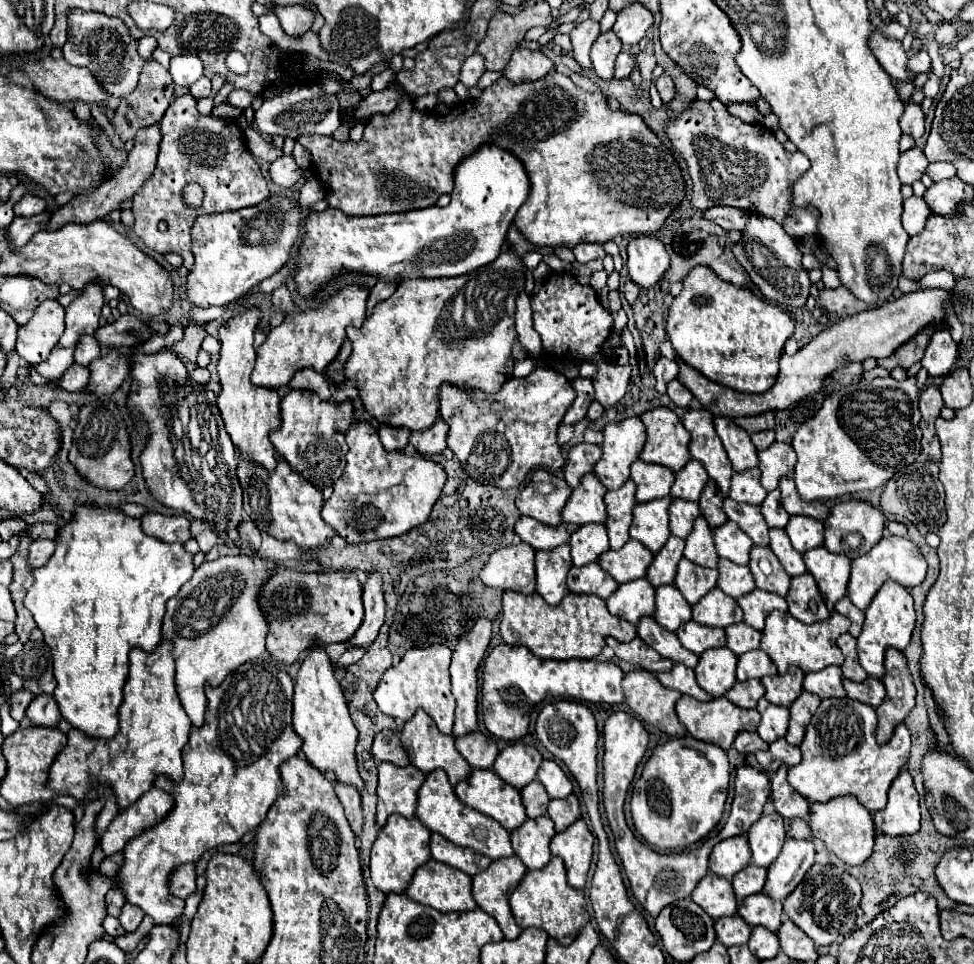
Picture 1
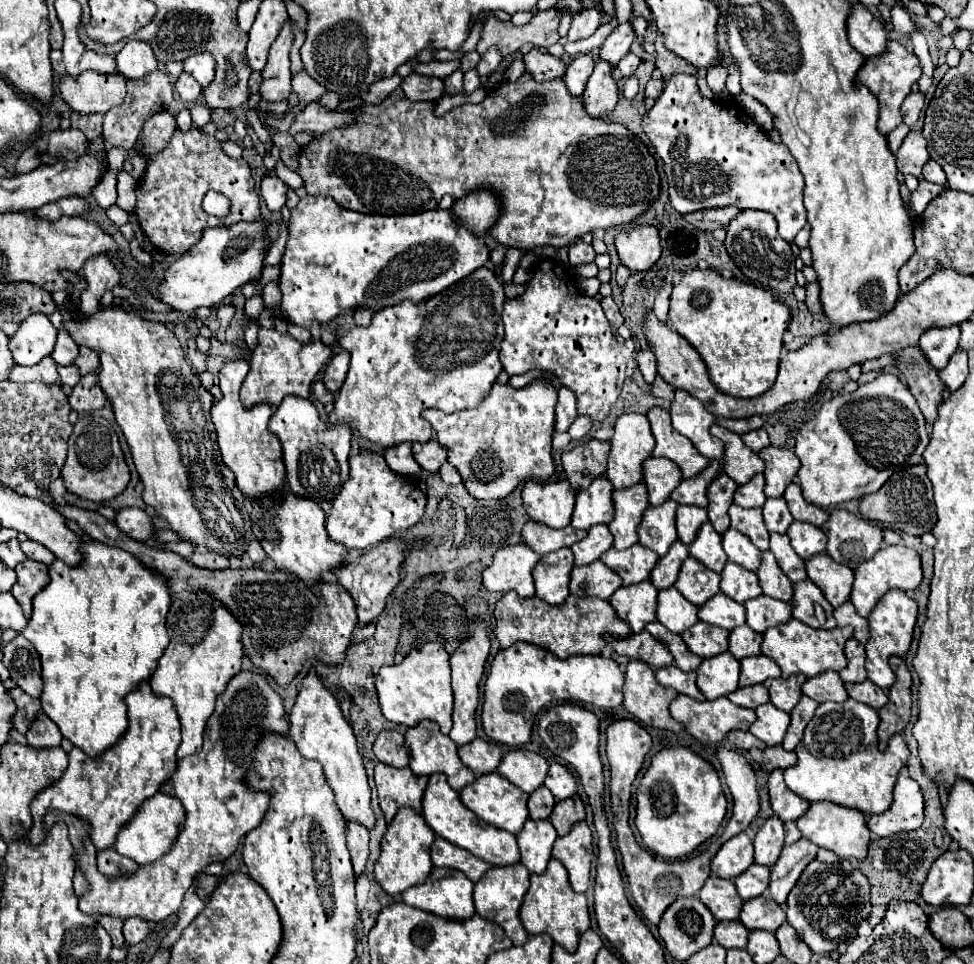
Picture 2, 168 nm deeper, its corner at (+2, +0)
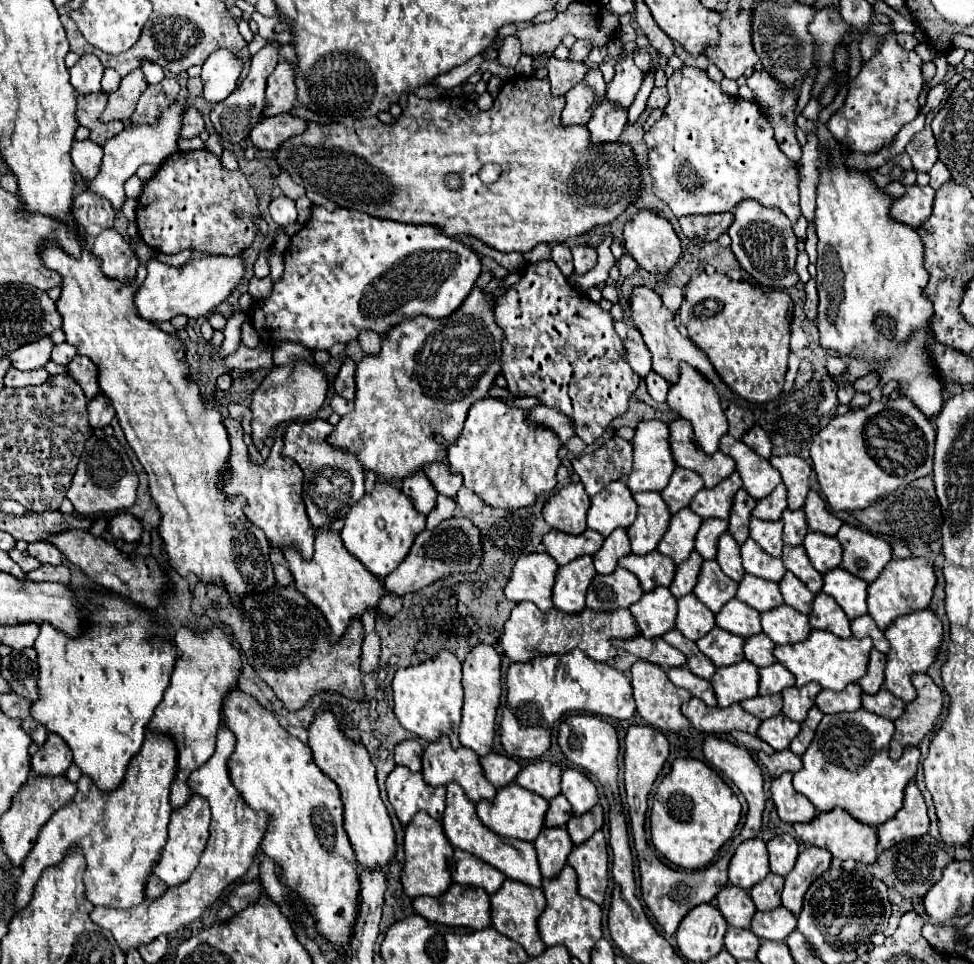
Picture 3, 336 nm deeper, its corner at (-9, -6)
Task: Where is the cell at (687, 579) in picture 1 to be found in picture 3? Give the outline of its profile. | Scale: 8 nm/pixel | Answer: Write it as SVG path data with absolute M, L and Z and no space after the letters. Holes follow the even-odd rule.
M705 560L699 572L697 586L693 594L713 612L717 614L725 602L729 602L737 592L737 582L723 574L715 560Z

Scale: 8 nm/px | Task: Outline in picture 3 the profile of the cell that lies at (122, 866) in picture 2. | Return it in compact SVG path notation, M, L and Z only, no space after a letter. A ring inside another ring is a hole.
M149 876L147 886L145 886L145 896L147 896L147 898L161 896L161 894L163 894L163 890L167 890L167 886L165 886L157 876Z

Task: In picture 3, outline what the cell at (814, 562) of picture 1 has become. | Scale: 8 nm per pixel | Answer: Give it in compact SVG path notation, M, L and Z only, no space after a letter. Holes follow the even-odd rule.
M833 568L823 574L823 592L833 596L845 614L853 620L867 612L867 582L853 576L845 568Z

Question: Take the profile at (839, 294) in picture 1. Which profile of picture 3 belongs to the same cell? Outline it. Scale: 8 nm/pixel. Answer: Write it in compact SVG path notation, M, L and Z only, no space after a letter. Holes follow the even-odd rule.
M811 278L807 284L805 284L805 294L807 294L807 300L805 300L805 314L811 322L817 320L817 306L819 306L819 294L817 294L817 288L815 288L815 280Z

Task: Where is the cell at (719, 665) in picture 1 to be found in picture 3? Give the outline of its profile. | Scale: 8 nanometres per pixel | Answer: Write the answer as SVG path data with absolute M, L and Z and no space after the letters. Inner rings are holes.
M749 660L717 668L711 678L717 702L723 708L745 698L753 698L757 694L757 682L759 682L757 666L753 666Z

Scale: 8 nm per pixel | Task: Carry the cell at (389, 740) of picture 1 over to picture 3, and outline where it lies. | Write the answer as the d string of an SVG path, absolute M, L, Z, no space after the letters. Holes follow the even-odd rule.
M405 740L395 746L395 762L411 768L413 772L421 772L421 754L423 748L417 740Z

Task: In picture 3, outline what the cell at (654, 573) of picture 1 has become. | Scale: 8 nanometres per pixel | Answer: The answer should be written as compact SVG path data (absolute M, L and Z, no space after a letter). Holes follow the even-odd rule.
M693 550L691 556L677 566L675 578L673 578L671 586L669 586L669 590L671 590L671 594L675 598L681 598L681 596L685 596L685 594L689 594L693 590L693 586L697 584L697 574L699 574L701 564L703 564L703 558Z

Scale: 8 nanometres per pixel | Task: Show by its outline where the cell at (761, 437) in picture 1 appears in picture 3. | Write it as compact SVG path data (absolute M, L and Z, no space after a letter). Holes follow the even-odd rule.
M761 426L751 428L751 432L747 432L747 436L743 436L743 442L745 442L749 448L753 448L757 454L761 454L763 458L769 458L769 456L771 456L773 444L771 444L767 432L765 432Z

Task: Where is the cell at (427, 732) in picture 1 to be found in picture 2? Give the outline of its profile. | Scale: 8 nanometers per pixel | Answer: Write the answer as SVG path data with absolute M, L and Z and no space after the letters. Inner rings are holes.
M422 720L416 728L410 728L406 732L406 746L410 750L410 768L414 774L436 774L442 772L448 778L448 784L460 792L464 786L468 786L472 780L476 780L476 774L472 770L468 770L460 758L458 758L458 746L440 732L440 728L436 726L436 722L432 720Z

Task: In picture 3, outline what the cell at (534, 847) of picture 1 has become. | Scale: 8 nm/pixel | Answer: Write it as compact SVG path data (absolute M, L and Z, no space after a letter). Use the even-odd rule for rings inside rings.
M543 828L533 844L543 878L553 878L557 872L561 872L567 862L567 854L573 848L573 842L565 828Z

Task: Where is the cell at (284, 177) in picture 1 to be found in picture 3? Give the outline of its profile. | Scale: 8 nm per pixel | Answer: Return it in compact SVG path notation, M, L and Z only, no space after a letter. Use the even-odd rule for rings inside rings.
M277 196L275 200L271 200L271 216L279 226L291 224L297 220L297 210L295 210L295 202L287 196Z

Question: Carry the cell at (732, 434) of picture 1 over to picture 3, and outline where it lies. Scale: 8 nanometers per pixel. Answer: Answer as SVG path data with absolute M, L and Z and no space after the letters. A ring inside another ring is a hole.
M725 434L719 440L719 450L731 456L737 464L737 472L743 480L743 488L755 498L761 500L773 492L773 488L781 482L779 472L769 464L769 460L761 458L741 440Z

